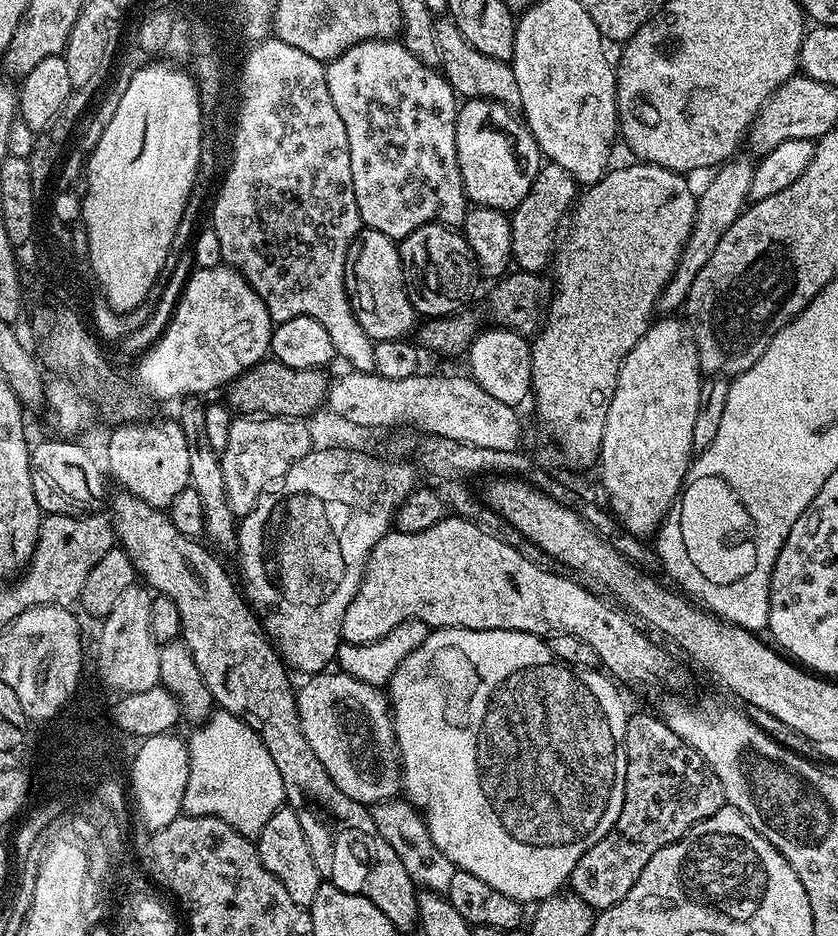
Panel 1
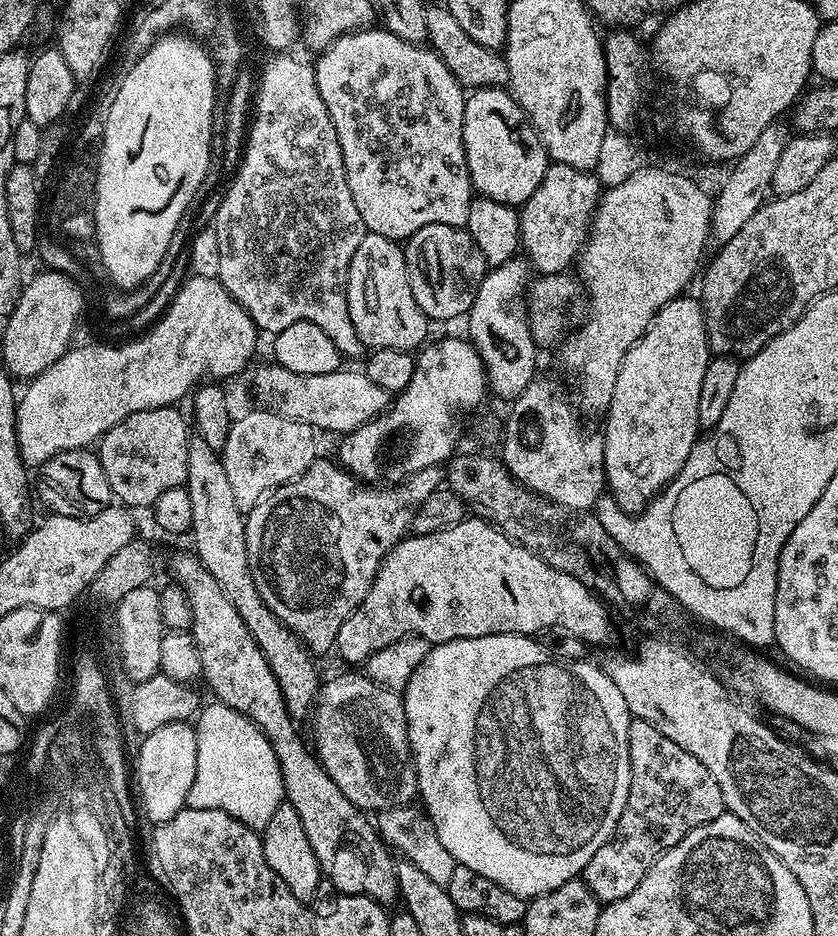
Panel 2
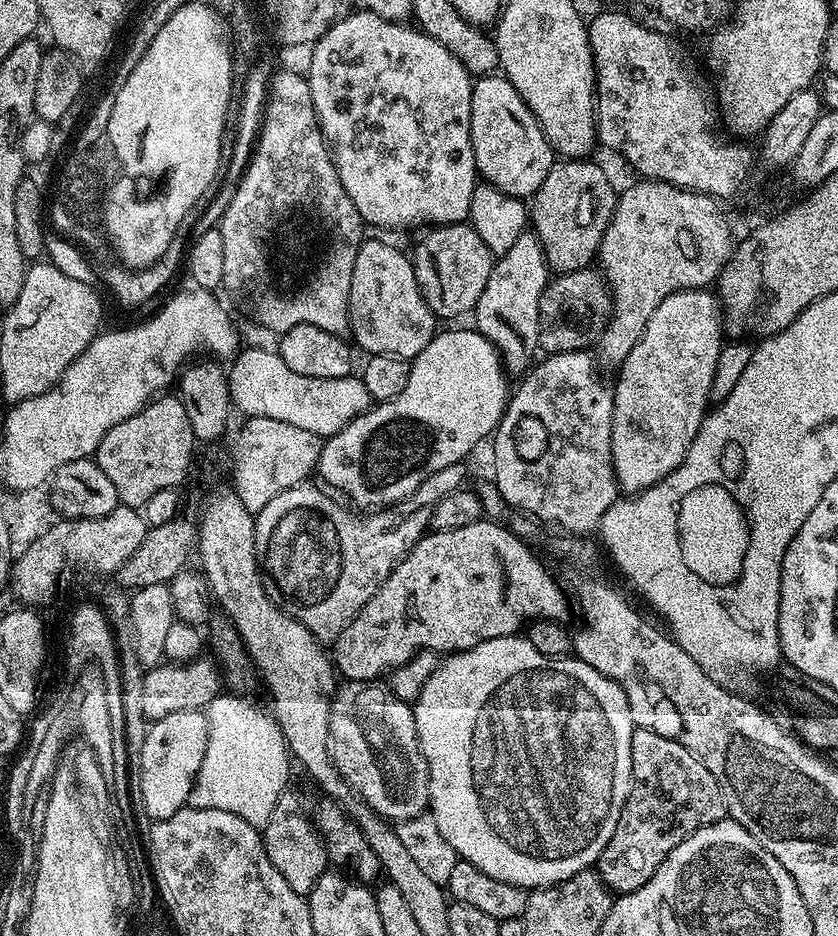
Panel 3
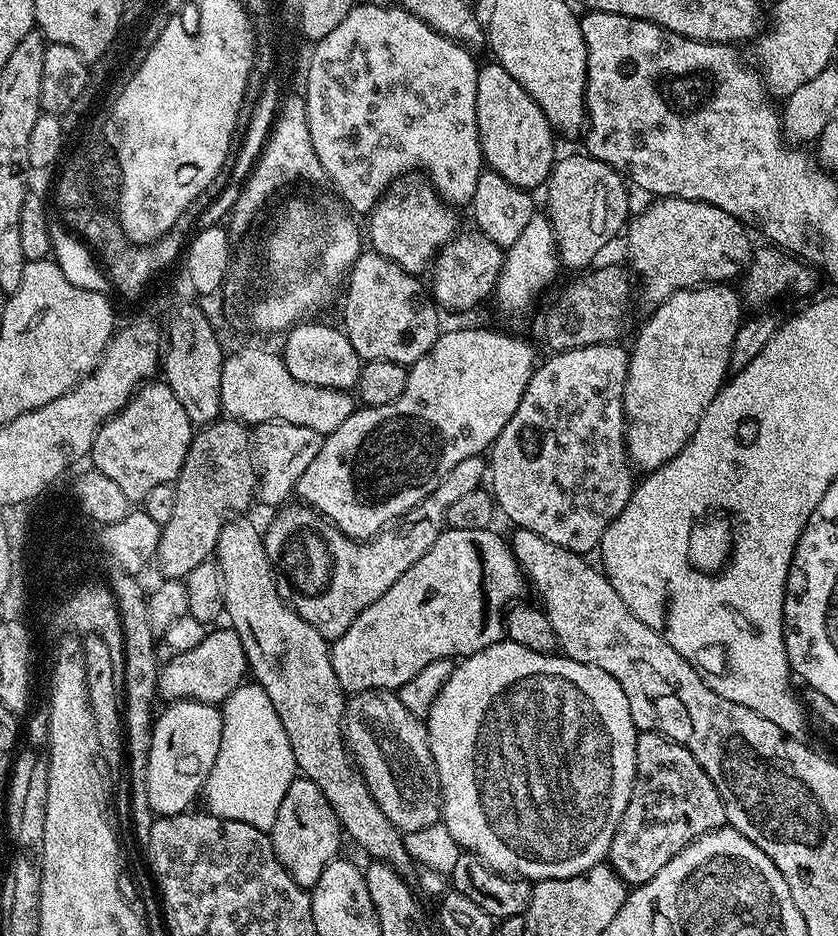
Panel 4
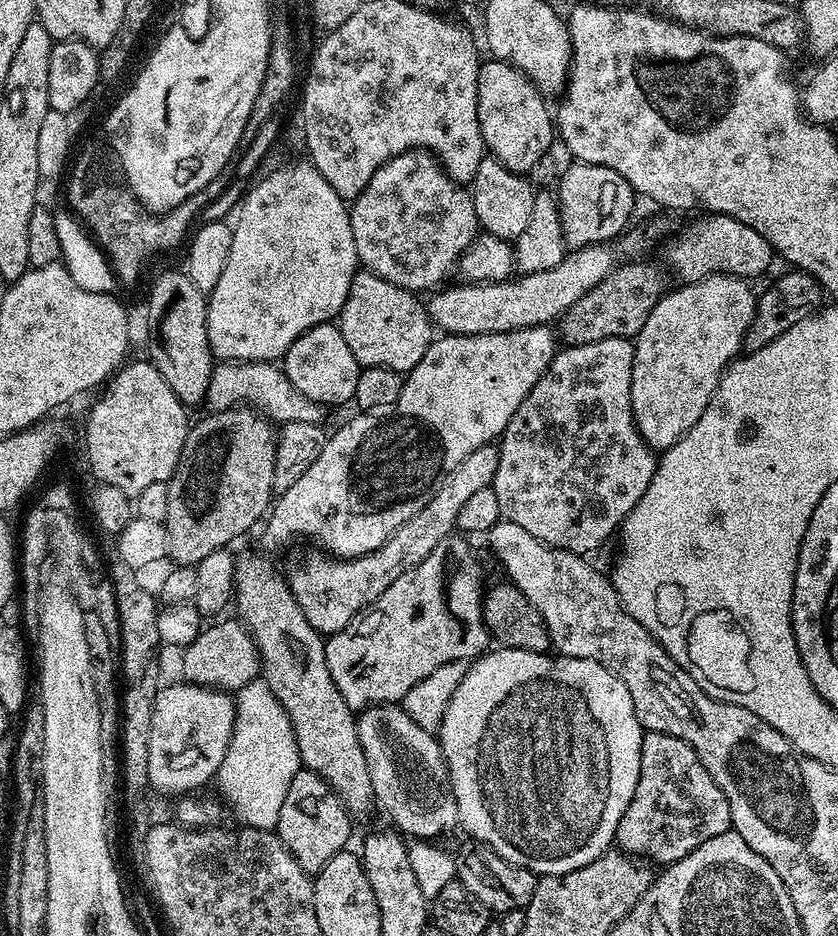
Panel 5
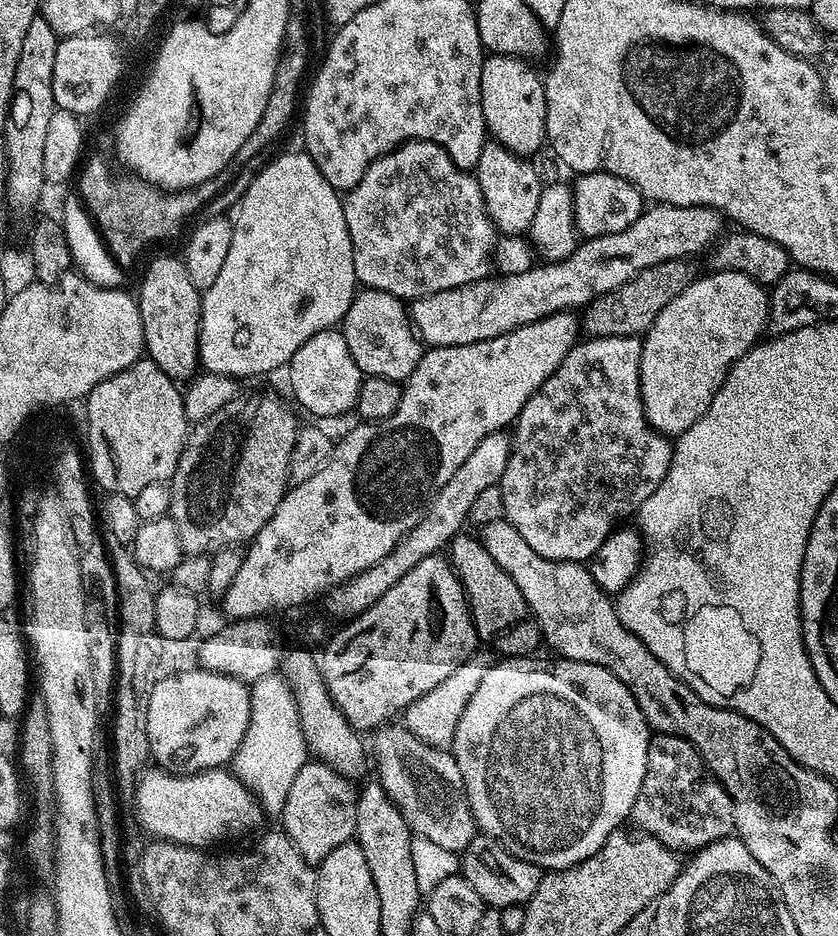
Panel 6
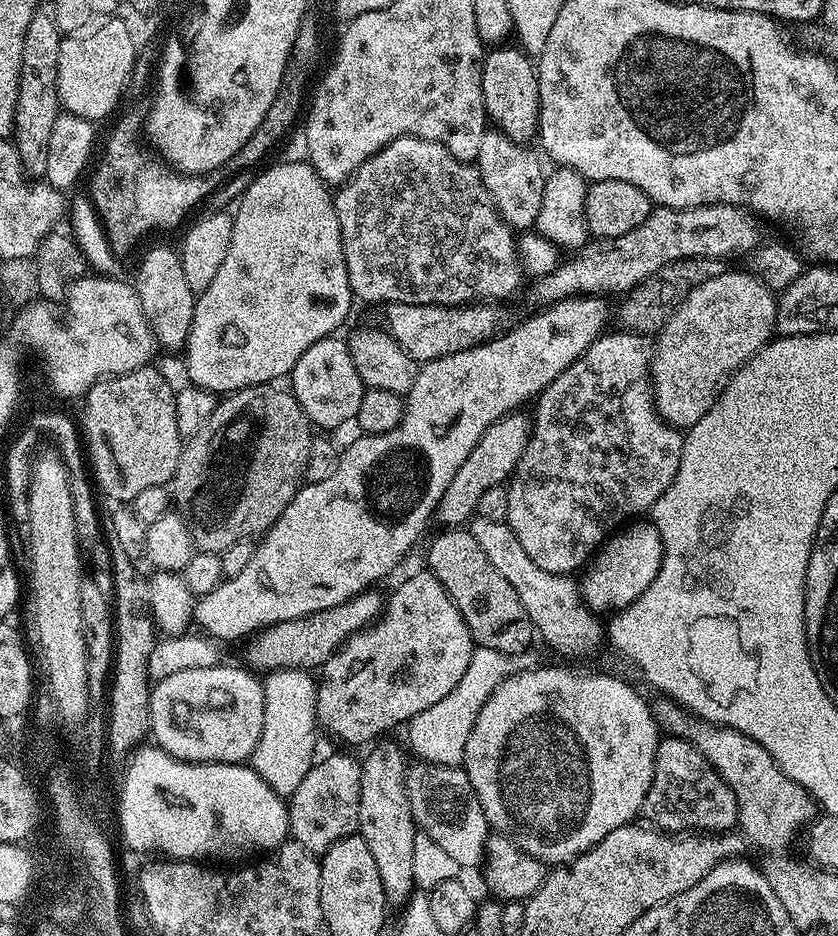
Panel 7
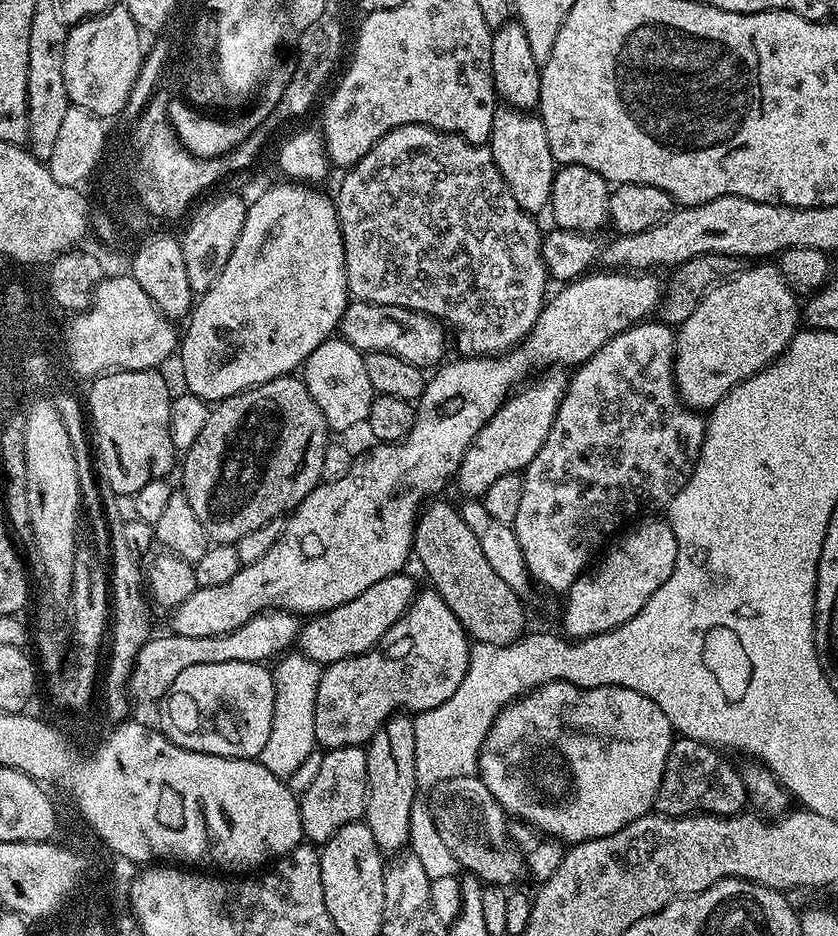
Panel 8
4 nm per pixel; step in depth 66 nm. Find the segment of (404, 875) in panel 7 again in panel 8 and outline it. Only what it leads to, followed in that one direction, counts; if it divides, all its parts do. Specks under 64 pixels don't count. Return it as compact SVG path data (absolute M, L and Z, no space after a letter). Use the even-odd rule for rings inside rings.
M397 714L390 717L372 735L366 745L368 753L368 805L364 808L363 823L367 824L374 842L378 842L381 853L396 854L400 847L408 844L410 814L412 805L417 803L416 759L414 758L413 717Z

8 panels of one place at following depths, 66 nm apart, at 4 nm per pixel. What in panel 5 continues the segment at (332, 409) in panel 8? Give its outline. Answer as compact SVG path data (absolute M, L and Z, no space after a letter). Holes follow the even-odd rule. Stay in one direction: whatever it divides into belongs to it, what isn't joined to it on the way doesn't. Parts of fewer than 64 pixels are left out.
M335 323L319 324L306 334L302 334L292 343L290 350L282 358L282 367L286 378L306 394L315 404L344 404L352 400L354 389L358 386L358 374L361 366L354 358L350 346L346 346L346 338L342 338L339 327Z

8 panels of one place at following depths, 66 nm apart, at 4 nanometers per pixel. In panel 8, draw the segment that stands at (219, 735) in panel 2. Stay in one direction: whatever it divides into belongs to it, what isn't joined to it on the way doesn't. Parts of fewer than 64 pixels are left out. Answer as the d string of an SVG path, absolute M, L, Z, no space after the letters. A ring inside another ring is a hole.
M298 650L289 651L280 662L274 668L274 722L270 726L270 738L266 738L266 746L261 750L258 760L276 776L289 778L307 762L308 755L318 748L314 734L314 706L322 668Z

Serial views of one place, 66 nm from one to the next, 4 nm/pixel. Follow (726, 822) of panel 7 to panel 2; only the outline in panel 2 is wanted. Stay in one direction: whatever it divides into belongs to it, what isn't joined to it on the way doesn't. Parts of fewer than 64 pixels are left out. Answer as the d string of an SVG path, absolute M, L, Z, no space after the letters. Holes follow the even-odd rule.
M635 718L628 721L628 749L630 750L630 794L616 823L614 834L586 862L582 879L596 895L601 905L618 902L638 887L646 878L650 866L670 846L678 846L690 830L714 818L725 815L722 790L714 782L714 774L694 758L678 742L666 738L662 730L650 722Z

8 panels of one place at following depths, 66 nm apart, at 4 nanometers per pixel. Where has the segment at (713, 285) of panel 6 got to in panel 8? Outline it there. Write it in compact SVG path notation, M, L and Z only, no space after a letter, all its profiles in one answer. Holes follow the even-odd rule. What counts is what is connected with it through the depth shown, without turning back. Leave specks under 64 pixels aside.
M775 263L757 264L760 264L757 268L745 267L736 275L717 284L700 299L699 306L690 314L690 318L686 318L686 322L679 325L674 361L676 391L690 408L712 409L734 385L742 383L755 372L762 371L767 364L780 356L798 331L796 320L798 324L802 312L798 307L798 300L796 304L797 293L792 285L784 281L784 275Z

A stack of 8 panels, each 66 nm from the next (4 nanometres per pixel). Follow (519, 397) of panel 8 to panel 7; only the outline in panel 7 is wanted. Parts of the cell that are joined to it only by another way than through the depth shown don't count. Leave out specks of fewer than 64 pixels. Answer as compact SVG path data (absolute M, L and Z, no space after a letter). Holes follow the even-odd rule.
M517 410L502 417L494 422L494 426L490 426L490 430L486 430L486 434L482 434L482 438L478 438L478 446L470 450L470 458L458 466L458 474L454 474L450 486L446 486L446 494L442 494L434 513L435 523L440 523L440 526L467 525L476 516L476 507L482 494L491 488L501 487L511 477L522 458L522 450L526 450L530 435L529 417L522 413Z

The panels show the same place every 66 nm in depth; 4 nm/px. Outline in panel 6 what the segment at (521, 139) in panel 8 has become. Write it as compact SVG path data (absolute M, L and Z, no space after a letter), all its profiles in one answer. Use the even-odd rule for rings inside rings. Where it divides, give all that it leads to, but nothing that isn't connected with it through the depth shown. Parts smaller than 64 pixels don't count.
M488 142L485 143L482 154L478 154L474 175L482 190L488 216L497 233L505 236L524 236L530 222L534 222L542 187L542 179L540 180L532 162L523 156L515 156L510 150L506 150L506 146Z

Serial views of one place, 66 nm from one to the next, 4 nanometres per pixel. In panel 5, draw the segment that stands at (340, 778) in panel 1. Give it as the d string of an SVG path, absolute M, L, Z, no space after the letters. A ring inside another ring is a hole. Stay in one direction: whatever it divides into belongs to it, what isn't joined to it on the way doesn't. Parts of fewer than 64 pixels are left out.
M399 703L374 704L356 716L358 742L362 742L362 754L366 754L366 766L370 766L370 782L374 786L376 804L393 820L395 827L405 837L431 841L458 824L458 806L452 793L448 777L446 758L440 749L440 741L428 732L410 714L406 714Z

